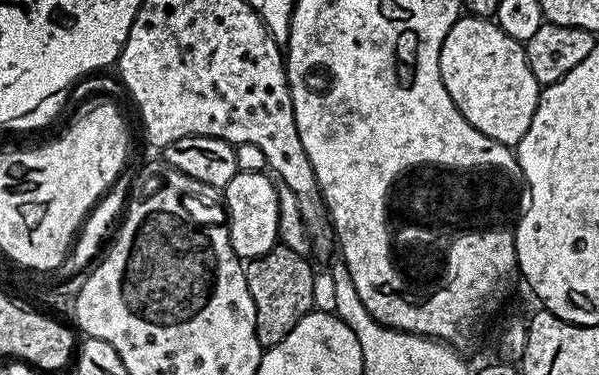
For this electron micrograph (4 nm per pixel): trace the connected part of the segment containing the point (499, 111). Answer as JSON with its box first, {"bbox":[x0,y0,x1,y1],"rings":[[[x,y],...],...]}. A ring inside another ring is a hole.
{"bbox":[439,16,539,148],"rings":[[[476,16],[458,18],[443,40],[439,72],[451,100],[480,134],[510,148],[516,147],[517,142],[523,140],[527,128],[531,128],[531,116],[535,116],[539,87],[535,76],[531,76],[524,45],[507,36],[507,32],[503,32],[496,21]]]}

